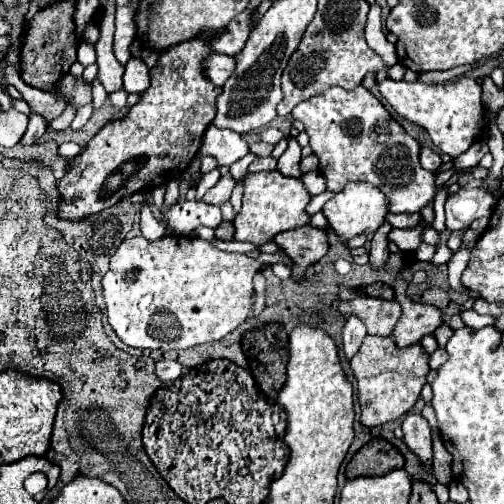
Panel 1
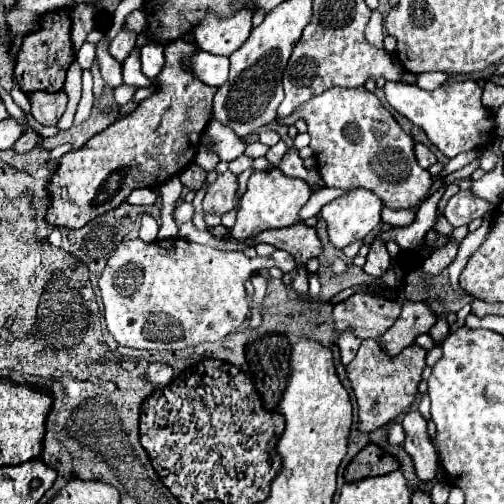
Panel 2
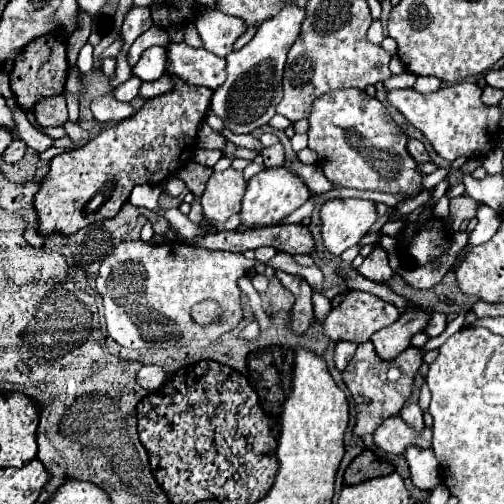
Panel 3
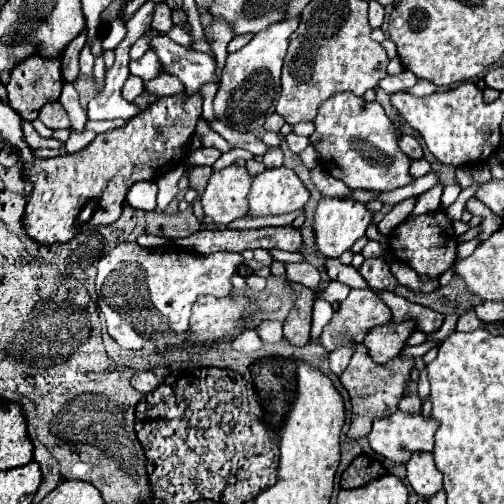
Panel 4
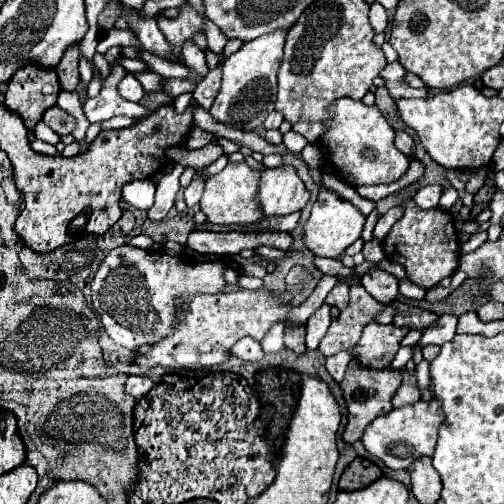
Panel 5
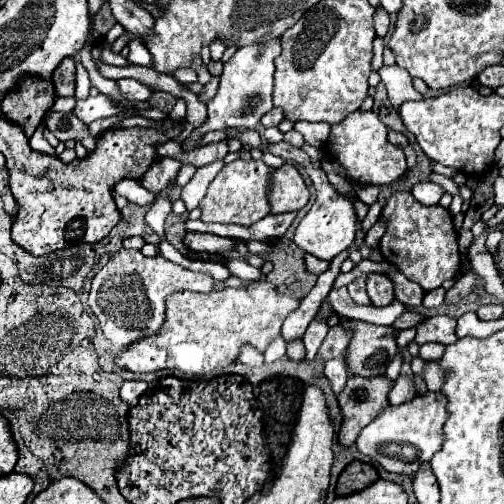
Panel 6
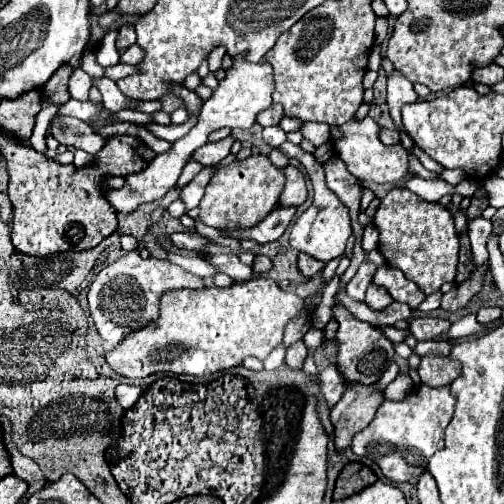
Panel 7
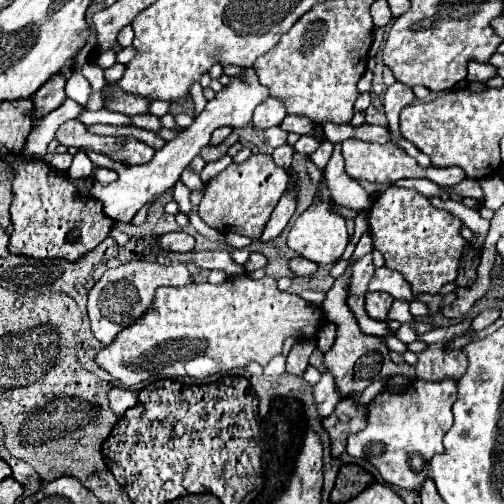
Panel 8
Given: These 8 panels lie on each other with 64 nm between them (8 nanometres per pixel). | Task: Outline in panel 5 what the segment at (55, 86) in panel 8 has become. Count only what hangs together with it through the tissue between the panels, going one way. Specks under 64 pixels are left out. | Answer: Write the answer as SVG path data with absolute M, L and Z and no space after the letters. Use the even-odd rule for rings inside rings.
M72 44L66 54L62 56L60 64L56 66L56 72L58 72L58 80L60 80L60 86L62 90L76 90L76 84L80 80L80 74L78 74L78 60L80 60L80 44Z

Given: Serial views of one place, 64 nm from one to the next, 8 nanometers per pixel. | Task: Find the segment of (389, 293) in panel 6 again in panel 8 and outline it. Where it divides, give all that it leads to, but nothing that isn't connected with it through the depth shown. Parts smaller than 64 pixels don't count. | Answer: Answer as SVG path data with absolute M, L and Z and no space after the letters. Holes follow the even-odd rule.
M366 292L364 306L366 306L366 312L368 312L370 318L384 320L390 306L392 306L392 302L394 302L394 298L386 292Z

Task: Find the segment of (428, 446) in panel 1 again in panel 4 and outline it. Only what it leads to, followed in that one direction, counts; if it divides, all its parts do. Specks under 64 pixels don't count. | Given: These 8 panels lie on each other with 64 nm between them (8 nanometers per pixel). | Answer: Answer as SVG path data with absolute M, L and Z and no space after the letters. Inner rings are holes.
M406 394L406 396L400 400L398 408L400 408L402 412L420 412L420 410L422 410L422 400L418 398L418 394ZM414 452L406 468L408 468L408 482L412 484L416 494L430 498L442 488L442 476L434 464L432 452Z

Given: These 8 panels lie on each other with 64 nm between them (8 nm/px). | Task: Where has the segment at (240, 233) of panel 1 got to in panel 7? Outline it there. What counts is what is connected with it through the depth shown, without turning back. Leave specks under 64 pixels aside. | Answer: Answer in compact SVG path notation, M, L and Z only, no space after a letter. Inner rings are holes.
M290 164L286 168L282 168L282 172L286 176L286 184L284 184L282 194L278 198L278 206L280 208L290 208L290 206L298 208L298 206L302 206L306 202L306 196L308 196L302 172L298 168L290 166Z

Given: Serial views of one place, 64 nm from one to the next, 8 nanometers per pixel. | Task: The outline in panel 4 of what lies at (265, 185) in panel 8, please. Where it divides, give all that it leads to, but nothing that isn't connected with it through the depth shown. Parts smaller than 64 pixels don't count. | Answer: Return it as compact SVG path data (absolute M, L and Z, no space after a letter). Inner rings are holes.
M228 166L220 172L214 172L202 194L204 214L210 216L218 226L226 226L232 220L246 216L246 194L250 184L252 176L246 172L246 168Z

